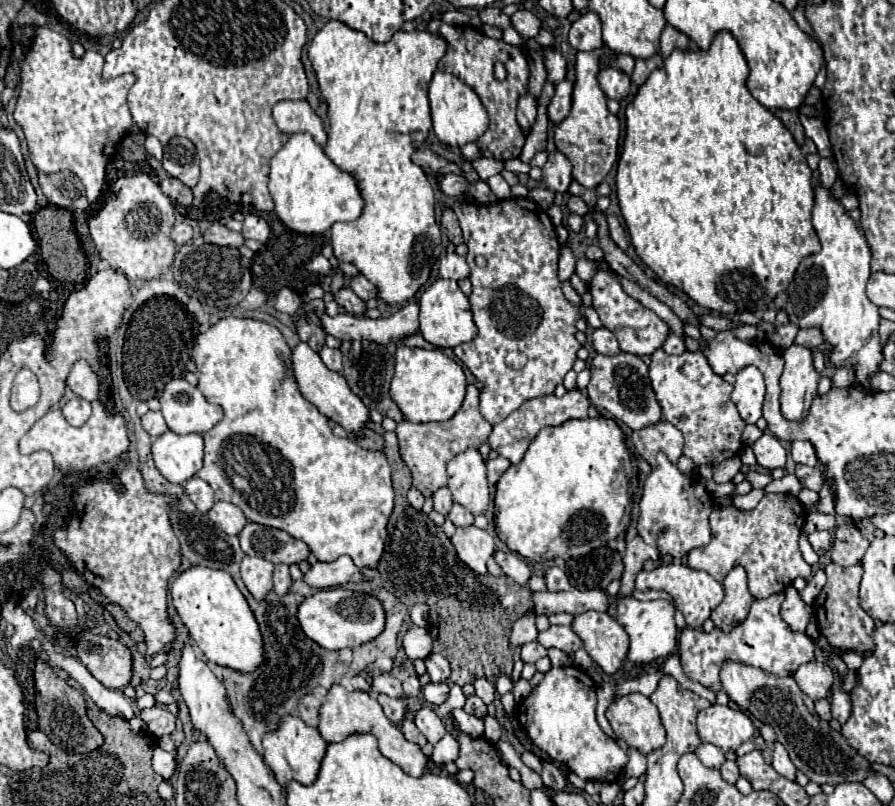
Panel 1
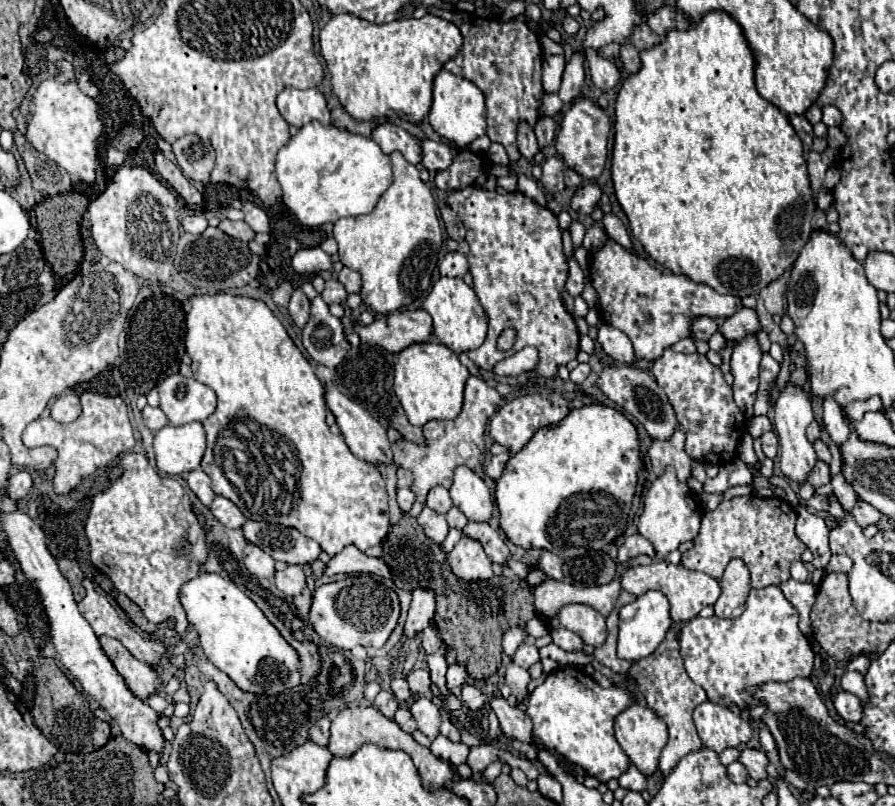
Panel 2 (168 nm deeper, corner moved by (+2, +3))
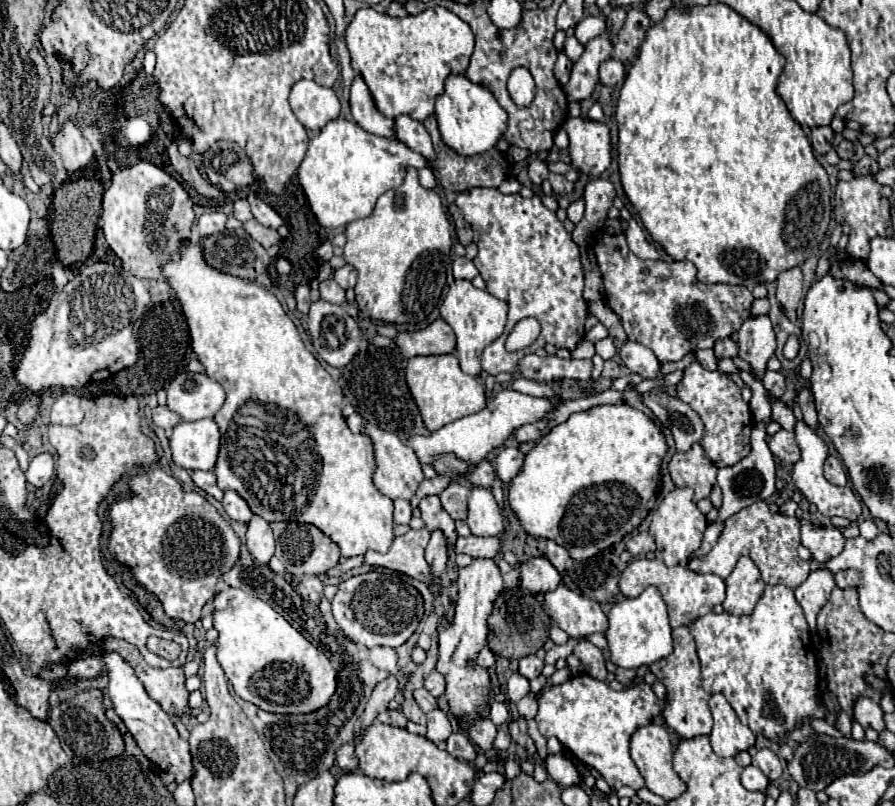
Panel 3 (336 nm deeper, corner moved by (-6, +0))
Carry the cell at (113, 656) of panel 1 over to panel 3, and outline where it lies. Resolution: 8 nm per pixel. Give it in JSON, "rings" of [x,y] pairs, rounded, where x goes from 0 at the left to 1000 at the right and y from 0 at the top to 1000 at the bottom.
{"rings":[[[118,792],[116,794],[116,804],[118,806],[127,806],[132,811],[136,811],[136,816],[141,816],[141,821],[150,829],[154,844],[159,846],[159,851],[163,854],[165,864],[170,868],[174,868],[183,883],[188,886],[210,886],[210,859],[206,854],[206,834],[203,829],[170,829],[161,821],[161,816],[156,814],[156,809],[143,799],[141,794],[134,792]]]}

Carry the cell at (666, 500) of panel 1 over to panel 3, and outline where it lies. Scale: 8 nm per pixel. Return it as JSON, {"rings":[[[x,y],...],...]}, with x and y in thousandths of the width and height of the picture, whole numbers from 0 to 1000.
{"rings":[[[769,603],[753,605],[751,610],[746,610],[726,648],[726,663],[733,670],[733,690],[742,695],[744,702],[755,702],[762,695],[766,695],[775,682],[780,682],[787,658],[789,658],[789,640],[780,633],[778,623],[773,620],[773,608]]]}

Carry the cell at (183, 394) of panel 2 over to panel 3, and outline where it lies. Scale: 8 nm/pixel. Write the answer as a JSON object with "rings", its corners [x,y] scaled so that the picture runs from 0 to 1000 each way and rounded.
{"rings":[[[203,462],[188,479],[188,506],[208,524],[239,519],[250,496],[250,481],[228,464]]]}

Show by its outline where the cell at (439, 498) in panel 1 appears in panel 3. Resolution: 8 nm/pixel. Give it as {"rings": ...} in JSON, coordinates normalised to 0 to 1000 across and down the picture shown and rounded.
{"rings":[[[503,598],[494,613],[492,613],[492,623],[494,630],[507,643],[507,645],[521,645],[521,618],[525,613],[525,605],[521,600],[514,598]]]}

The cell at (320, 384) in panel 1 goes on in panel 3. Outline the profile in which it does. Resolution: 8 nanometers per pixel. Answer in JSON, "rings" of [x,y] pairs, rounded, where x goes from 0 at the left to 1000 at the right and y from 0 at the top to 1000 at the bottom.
{"rings":[[[409,524],[404,536],[407,536],[409,541],[413,541],[416,553],[418,553],[418,568],[420,568],[418,600],[422,603],[422,608],[425,608],[427,613],[431,613],[434,618],[438,618],[438,620],[445,620],[445,618],[458,620],[458,618],[463,615],[467,600],[469,600],[472,593],[474,593],[472,581],[469,581],[469,573],[467,573],[463,558],[460,558],[458,553],[454,553],[442,538],[438,538],[438,536],[429,536],[429,533],[422,531],[420,526]]]}

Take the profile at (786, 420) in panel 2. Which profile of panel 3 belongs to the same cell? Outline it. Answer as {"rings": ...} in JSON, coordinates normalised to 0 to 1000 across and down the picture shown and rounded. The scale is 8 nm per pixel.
{"rings":[[[896,521],[889,524],[887,538],[889,538],[889,553],[894,556],[894,571],[885,581],[887,603],[901,615],[901,620],[905,625],[912,625],[916,638],[921,638],[921,640],[943,640],[950,648],[956,648],[963,638],[961,618],[952,608],[943,608],[939,603],[932,603],[932,600],[923,598],[923,593],[921,593],[921,573],[925,568],[925,553],[921,551],[921,546]]]}

